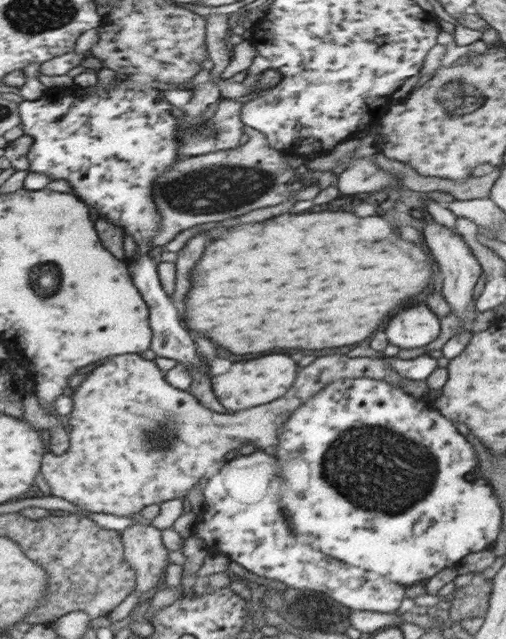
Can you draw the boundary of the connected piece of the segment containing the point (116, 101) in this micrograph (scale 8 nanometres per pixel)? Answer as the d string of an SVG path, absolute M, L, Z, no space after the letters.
M146 78L121 79L117 81L115 87L109 87L109 89L101 87L99 83L86 88L76 87L75 91L70 92L65 89L51 89L45 91L35 101L23 100L18 104L23 133L34 139L28 153L28 171L44 173L53 180L64 179L84 204L89 203L87 207L93 207L102 217L110 219L115 225L122 227L125 234L133 237L137 243L138 254L127 260L128 272L150 311L151 351L158 357L173 359L185 366L192 365L209 375L211 369L197 355L191 335L181 325L183 321L179 319L181 313L177 313L175 301L161 287L157 274L158 263L151 258L151 251L154 248L152 237L162 228L161 214L153 199L152 187L156 177L172 169L172 165L183 156L177 153L177 147L181 146L181 141L177 137L177 119L169 113L171 105L159 97L159 89L153 89L151 85L145 85L139 81L148 80Z

